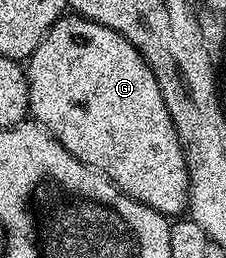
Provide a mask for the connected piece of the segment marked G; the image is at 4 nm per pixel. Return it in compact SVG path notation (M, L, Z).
M63 16L27 58L27 76L32 120L63 143L75 159L105 174L131 199L170 219L186 212L189 204L189 168L185 162L185 149L167 111L167 103L152 66L145 62L144 55L126 37L89 17Z

